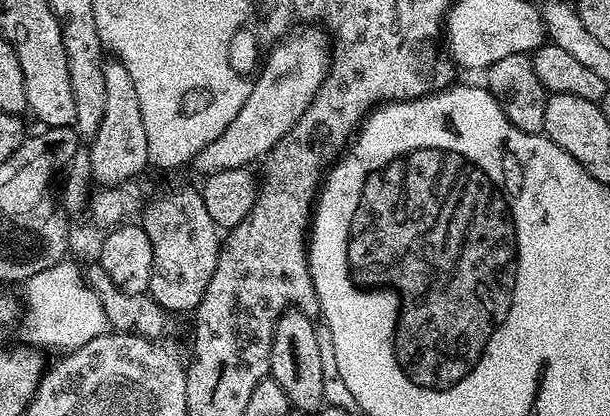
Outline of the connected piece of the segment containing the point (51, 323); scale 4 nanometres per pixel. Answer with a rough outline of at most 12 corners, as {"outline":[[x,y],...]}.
{"outline":[[70,263],[24,282],[37,347],[72,351],[106,332],[101,303]]}

